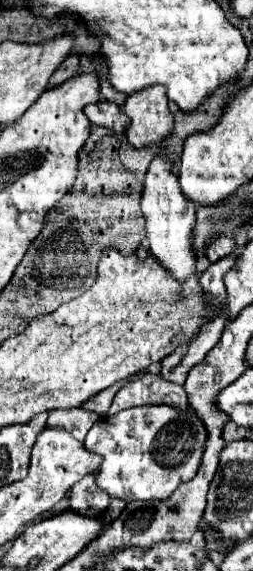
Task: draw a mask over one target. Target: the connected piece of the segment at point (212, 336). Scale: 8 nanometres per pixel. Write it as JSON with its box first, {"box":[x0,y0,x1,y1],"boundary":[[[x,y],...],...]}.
{"box":[160,311,226,385],"boundary":[[[220,311],[218,317],[210,321],[210,327],[206,327],[206,331],[202,331],[202,335],[198,335],[198,339],[192,339],[188,345],[178,347],[178,351],[174,351],[166,359],[162,359],[160,375],[170,383],[184,385],[188,371],[208,355],[208,351],[214,347],[214,343],[218,343],[224,323],[226,323],[226,317]]]}

